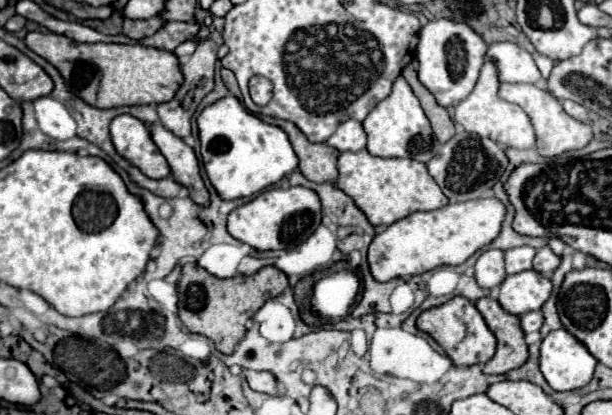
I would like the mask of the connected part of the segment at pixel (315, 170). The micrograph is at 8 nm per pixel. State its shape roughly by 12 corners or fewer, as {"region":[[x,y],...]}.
{"region":[[269,116],[293,143],[299,169],[315,183],[337,181],[339,151],[309,143],[295,123]]}

